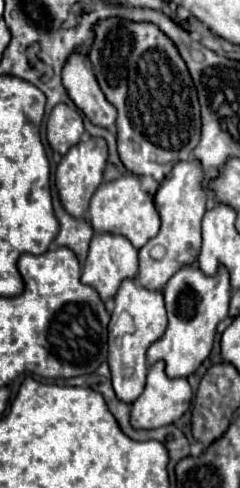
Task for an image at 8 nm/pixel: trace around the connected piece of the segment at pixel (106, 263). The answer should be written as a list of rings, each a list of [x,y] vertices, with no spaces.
[[[95,234],[91,240],[91,248],[89,248],[89,256],[85,260],[83,266],[83,274],[81,274],[81,282],[87,286],[93,286],[101,300],[107,302],[109,298],[113,298],[121,286],[123,280],[127,278],[135,278],[139,272],[139,264],[137,264],[137,250],[133,248],[133,244],[125,238],[125,236],[113,236],[113,234]]]

